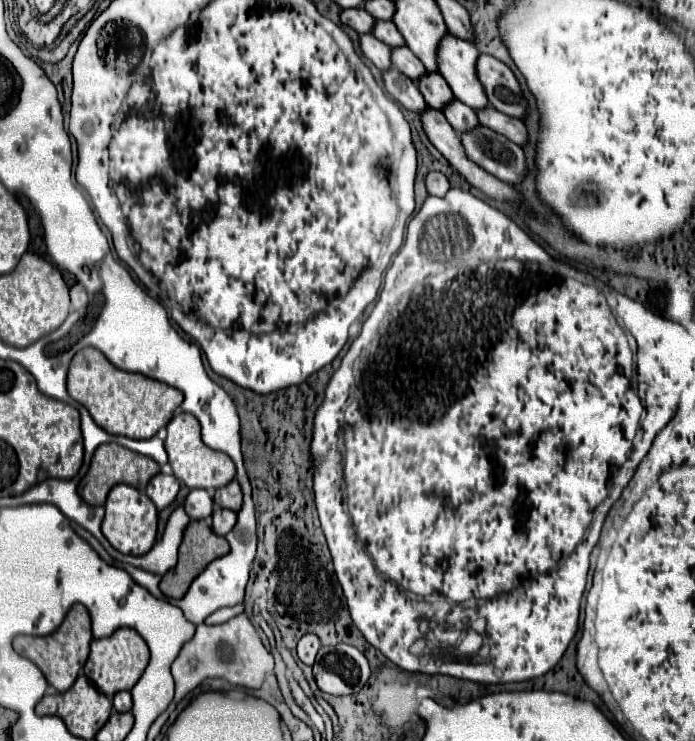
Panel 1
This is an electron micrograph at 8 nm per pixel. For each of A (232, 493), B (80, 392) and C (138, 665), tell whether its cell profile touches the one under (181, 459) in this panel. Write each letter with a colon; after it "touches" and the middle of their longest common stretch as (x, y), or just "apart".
A: touches (223, 485)
B: touches (170, 419)
C: apart

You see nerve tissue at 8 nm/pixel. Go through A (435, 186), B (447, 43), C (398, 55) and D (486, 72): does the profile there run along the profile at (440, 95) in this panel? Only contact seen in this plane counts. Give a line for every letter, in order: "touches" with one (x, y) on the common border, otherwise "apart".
A: apart
B: touches (446, 82)
C: touches (421, 76)
D: apart

